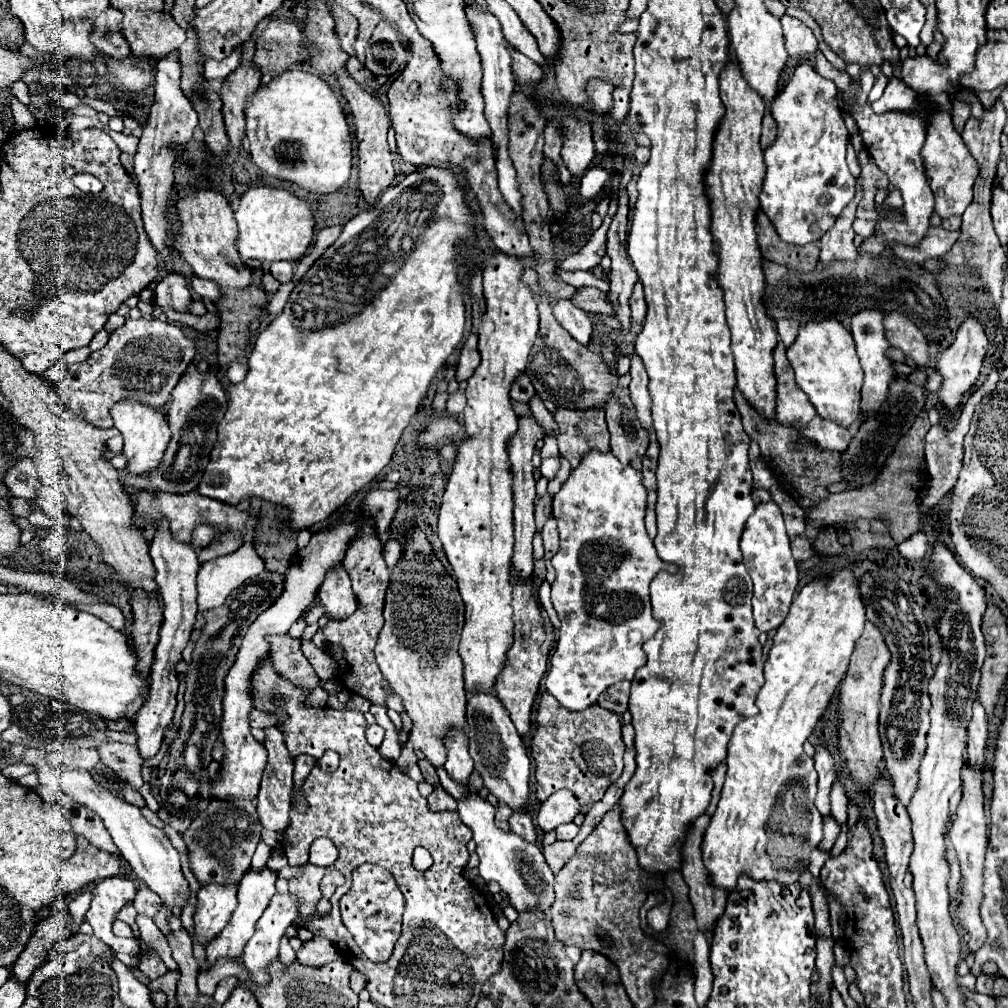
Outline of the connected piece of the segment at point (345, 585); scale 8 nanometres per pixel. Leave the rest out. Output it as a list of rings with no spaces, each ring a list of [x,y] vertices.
[[[336,566],[326,572],[322,586],[318,588],[318,600],[324,604],[330,618],[342,620],[356,610],[356,596],[350,588],[350,576],[342,566]]]

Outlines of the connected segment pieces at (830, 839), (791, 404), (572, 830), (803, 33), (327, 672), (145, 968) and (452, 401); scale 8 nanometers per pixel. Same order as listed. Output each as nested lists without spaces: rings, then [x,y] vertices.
[[[824,816],[824,834],[818,850],[832,850],[838,834],[840,834],[840,824],[834,820],[834,816]]]
[[[782,342],[774,348],[774,374],[776,374],[776,418],[782,424],[808,424],[816,410],[812,408],[808,396],[798,388],[794,380],[792,366],[786,358],[786,348]]]
[[[574,822],[562,824],[560,828],[556,828],[556,840],[572,840],[578,834],[578,826]]]
[[[784,14],[782,16],[782,28],[784,28],[784,38],[786,38],[786,50],[790,56],[814,58],[818,40],[808,26],[804,26],[800,20]]]
[[[308,624],[300,636],[300,646],[302,646],[302,654],[306,656],[313,666],[320,680],[335,679],[338,672],[338,663],[322,648],[316,648],[312,642],[312,636],[316,634],[318,626],[316,624]]]
[[[150,950],[150,952],[146,952],[146,954],[142,956],[138,968],[140,968],[140,972],[144,972],[148,978],[160,978],[160,976],[164,976],[164,974],[168,972],[166,966],[164,966],[164,962],[160,960],[160,956],[158,956],[154,950]]]
[[[458,390],[454,394],[450,394],[448,398],[448,412],[452,416],[458,416],[466,406],[466,396],[465,393],[461,390]]]

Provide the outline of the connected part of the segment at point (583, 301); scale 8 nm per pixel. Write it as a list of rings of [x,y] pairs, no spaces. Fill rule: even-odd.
[[[580,288],[574,296],[572,302],[584,310],[584,312],[594,312],[594,314],[602,314],[602,316],[612,316],[612,306],[610,300],[604,292],[596,290],[596,288]]]

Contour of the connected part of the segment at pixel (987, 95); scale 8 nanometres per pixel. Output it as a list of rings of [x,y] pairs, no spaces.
[[[972,90],[972,94],[980,100],[980,104],[982,104],[984,108],[992,108],[1000,92],[998,92],[998,90],[992,90],[992,92],[976,92],[976,90]]]

